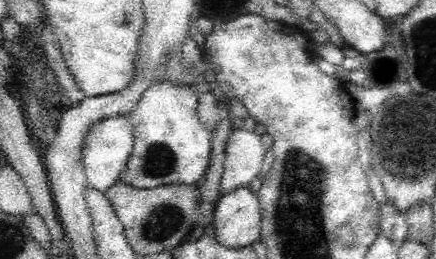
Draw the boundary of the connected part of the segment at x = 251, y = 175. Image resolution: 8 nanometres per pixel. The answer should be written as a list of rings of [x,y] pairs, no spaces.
[[[246,129],[234,131],[226,147],[222,195],[228,195],[240,187],[250,187],[250,183],[258,179],[264,157],[266,151],[262,147],[260,135]]]

